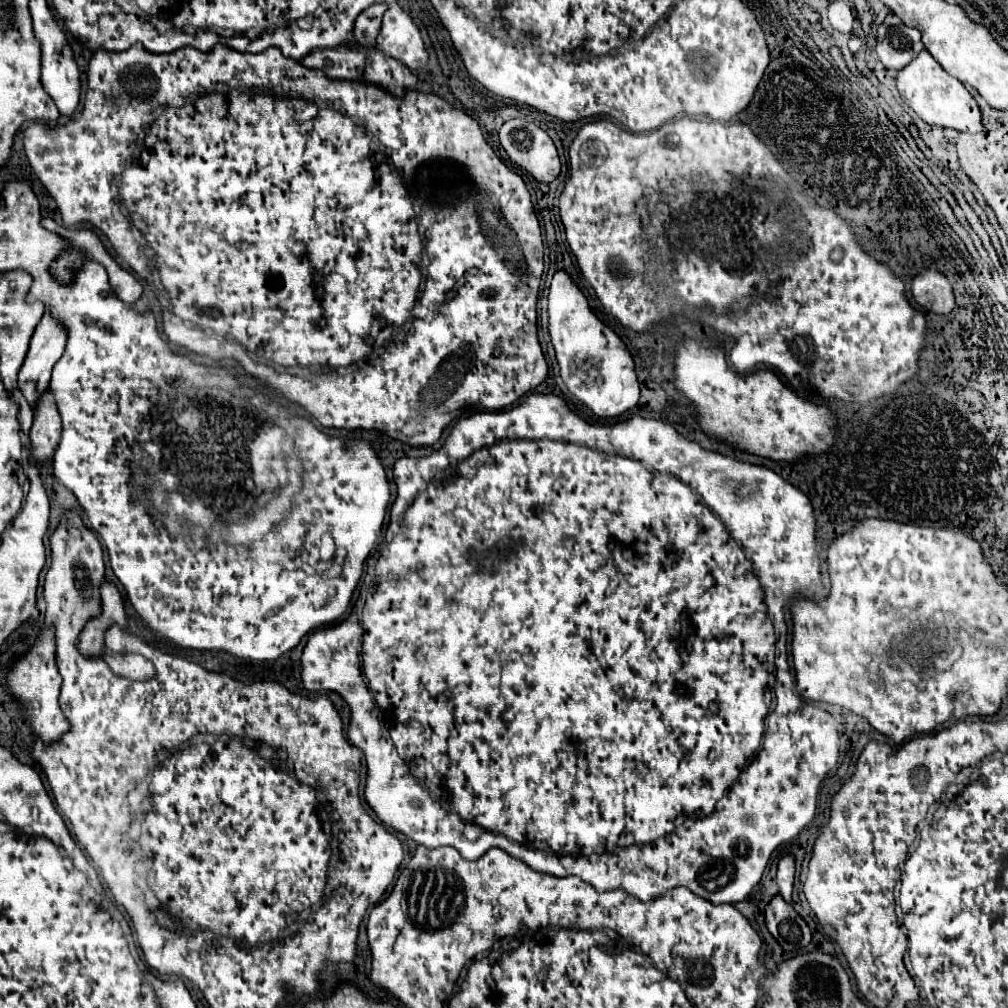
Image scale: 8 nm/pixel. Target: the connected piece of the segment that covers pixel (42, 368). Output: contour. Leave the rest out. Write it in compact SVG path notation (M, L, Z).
M46 311L32 335L26 361L18 375L20 391L24 393L30 405L36 405L38 397L48 389L52 367L62 357L64 345L66 345L66 327L54 323L54 315Z

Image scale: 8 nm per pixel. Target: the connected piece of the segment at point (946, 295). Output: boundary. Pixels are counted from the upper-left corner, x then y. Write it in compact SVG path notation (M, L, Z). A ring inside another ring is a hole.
M926 267L926 271L914 275L912 297L926 311L938 315L948 315L956 305L948 279L940 271L934 271L934 267Z

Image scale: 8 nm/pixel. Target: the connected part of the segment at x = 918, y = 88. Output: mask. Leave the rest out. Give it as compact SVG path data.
M924 49L912 63L908 63L896 77L896 85L900 97L908 107L912 107L922 121L936 127L950 127L956 131L978 133L982 131L982 113L970 91L950 73L942 69L942 65Z

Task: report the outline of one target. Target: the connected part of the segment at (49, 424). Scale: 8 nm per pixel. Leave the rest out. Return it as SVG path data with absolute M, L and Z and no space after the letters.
M50 389L42 395L38 407L34 407L34 425L30 429L30 443L32 455L36 457L38 465L46 465L46 457L54 453L60 441L60 415L54 407L54 399L50 399Z

